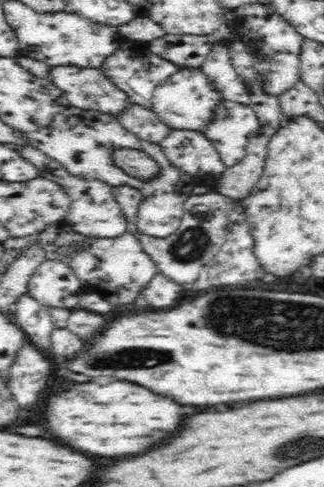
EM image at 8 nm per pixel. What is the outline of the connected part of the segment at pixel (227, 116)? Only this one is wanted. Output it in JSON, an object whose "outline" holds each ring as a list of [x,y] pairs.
{"outline":[[[224,100],[203,134],[216,143],[222,163],[230,168],[244,159],[246,143],[258,130],[259,121],[253,108]]]}

